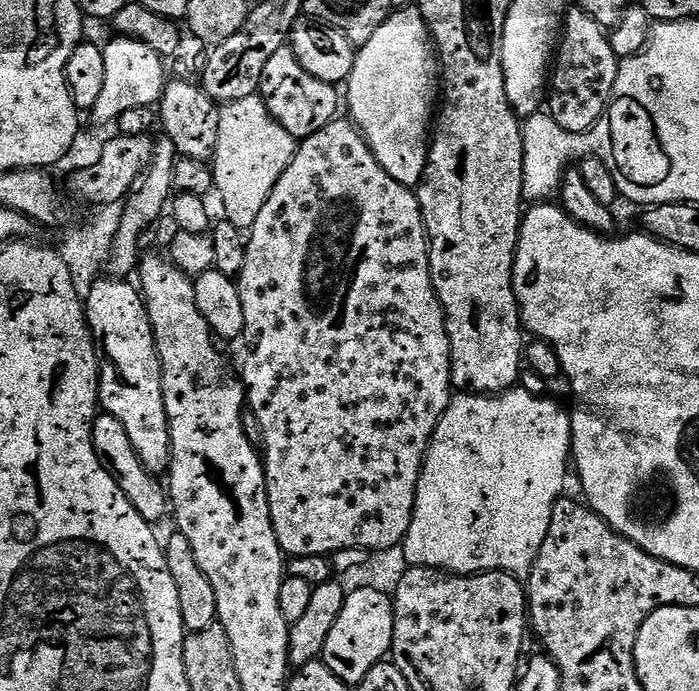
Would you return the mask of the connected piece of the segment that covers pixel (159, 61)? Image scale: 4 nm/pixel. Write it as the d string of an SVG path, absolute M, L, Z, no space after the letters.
M117 35L115 39L103 45L106 83L102 85L102 95L99 96L98 102L94 102L90 113L90 119L96 124L111 125L125 110L135 110L137 106L153 107L159 105L164 97L165 61L144 42L121 35Z

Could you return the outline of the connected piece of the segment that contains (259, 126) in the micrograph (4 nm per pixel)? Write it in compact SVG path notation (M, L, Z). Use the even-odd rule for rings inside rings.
M258 94L223 105L218 122L218 146L210 161L214 192L220 195L220 204L224 207L223 219L241 230L250 230L278 178L282 178L286 166L290 166L297 147L296 139L282 130Z

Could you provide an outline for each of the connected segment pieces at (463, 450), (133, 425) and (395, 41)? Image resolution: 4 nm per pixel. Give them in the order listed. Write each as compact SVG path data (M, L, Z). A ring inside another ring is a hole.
M523 386L509 388L506 392L495 394L460 394L448 404L442 414L438 426L434 430L432 440L428 443L428 452L424 456L424 465L418 478L418 490L414 502L414 514L410 522L410 530L404 535L402 551L404 564L414 568L434 568L453 574L479 574L481 572L507 572L517 578L527 577L538 558L538 550L542 550L542 542L546 542L546 530L550 528L552 508L557 500L565 495L564 479L570 476L570 457L572 454L572 418L569 409L547 400L544 396L535 396L527 392Z
M105 278L97 279L93 284L93 290L90 292L88 300L84 301L84 314L88 318L88 329L92 331L92 338L96 342L96 351L100 357L100 398L99 407L105 413L114 418L118 418L118 422L122 422L122 427L126 430L126 434L130 437L130 442L134 446L134 454L138 454L138 458L142 462L142 466L146 466L146 470L153 474L167 473L168 463L172 461L172 439L170 438L170 426L166 418L166 406L164 405L164 391L162 390L162 374L160 373L160 355L156 349L156 339L154 338L154 330L152 323L148 317L148 311L144 305L144 297L141 289L135 283L130 283L124 278Z
M419 7L401 8L393 11L388 19L374 30L370 42L359 45L354 70L347 78L346 112L357 130L364 135L376 161L402 186L415 189L428 165L430 128L428 119L433 119L432 103L438 100L438 60L430 39L428 24Z

